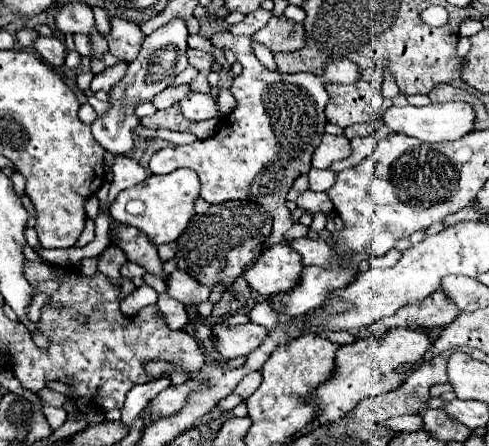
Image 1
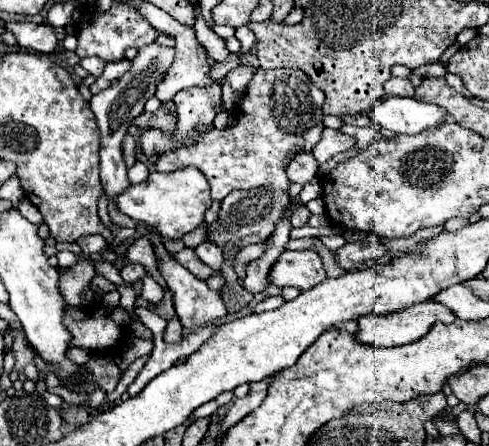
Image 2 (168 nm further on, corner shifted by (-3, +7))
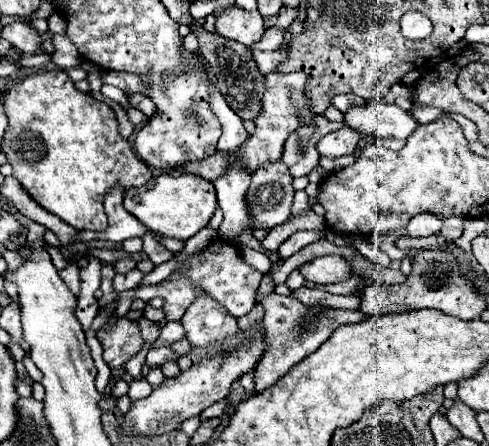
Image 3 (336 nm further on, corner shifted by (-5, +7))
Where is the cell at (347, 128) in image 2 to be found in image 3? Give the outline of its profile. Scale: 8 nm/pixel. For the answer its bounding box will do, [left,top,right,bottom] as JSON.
[282,114,346,178]

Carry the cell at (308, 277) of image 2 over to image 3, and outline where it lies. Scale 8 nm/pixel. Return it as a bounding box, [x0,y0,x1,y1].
[300,254,354,284]

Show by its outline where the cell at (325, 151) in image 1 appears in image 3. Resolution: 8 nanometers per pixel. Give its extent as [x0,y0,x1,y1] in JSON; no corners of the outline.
[318,128,360,156]

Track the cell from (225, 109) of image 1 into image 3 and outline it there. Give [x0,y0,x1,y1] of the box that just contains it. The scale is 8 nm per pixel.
[254,50,286,76]

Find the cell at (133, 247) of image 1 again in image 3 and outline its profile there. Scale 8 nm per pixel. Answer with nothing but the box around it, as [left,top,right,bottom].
[182,296,238,348]

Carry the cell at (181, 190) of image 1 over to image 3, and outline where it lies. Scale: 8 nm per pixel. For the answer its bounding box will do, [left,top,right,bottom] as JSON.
[124,174,218,240]

